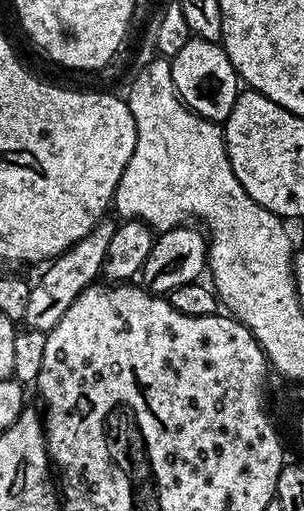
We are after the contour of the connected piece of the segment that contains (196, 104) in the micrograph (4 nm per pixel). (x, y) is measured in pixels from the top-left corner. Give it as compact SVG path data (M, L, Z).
M190 38L171 58L171 78L182 102L195 114L218 122L224 122L231 114L237 101L239 77L231 58L218 41Z

